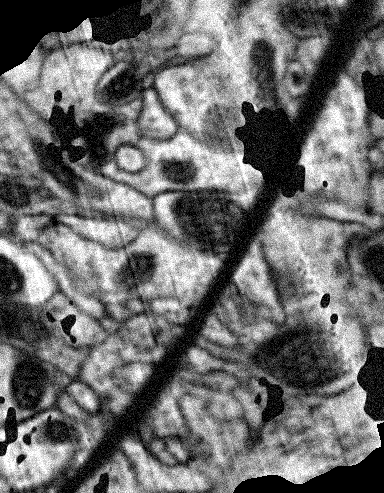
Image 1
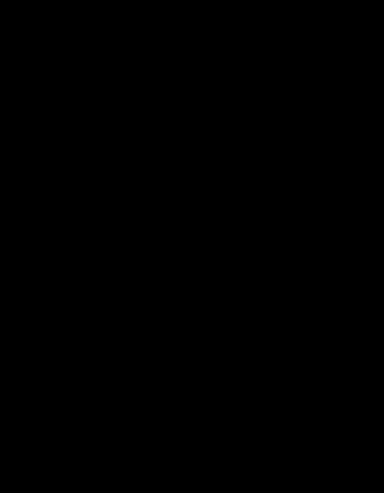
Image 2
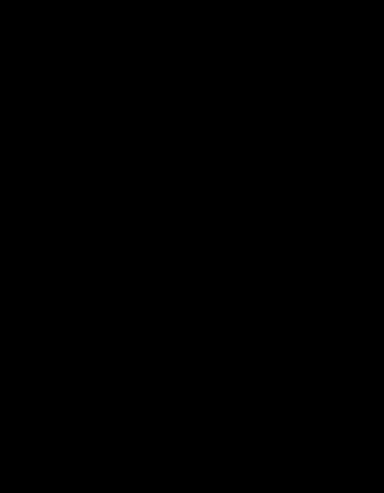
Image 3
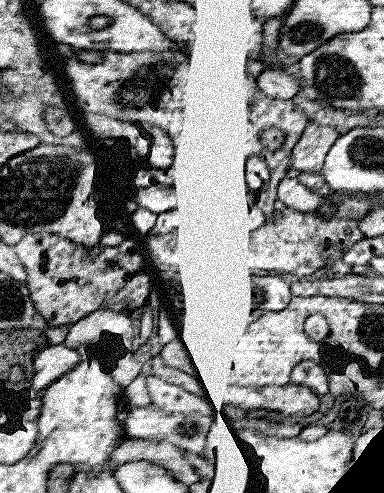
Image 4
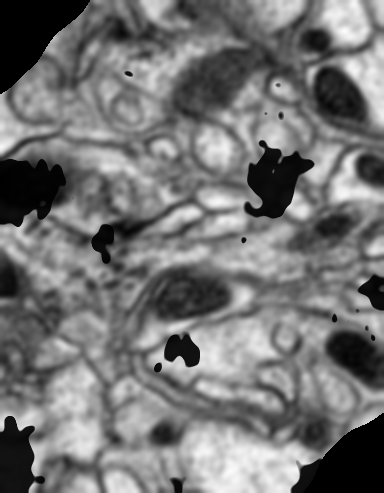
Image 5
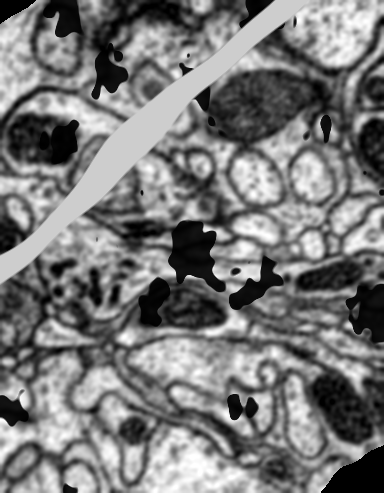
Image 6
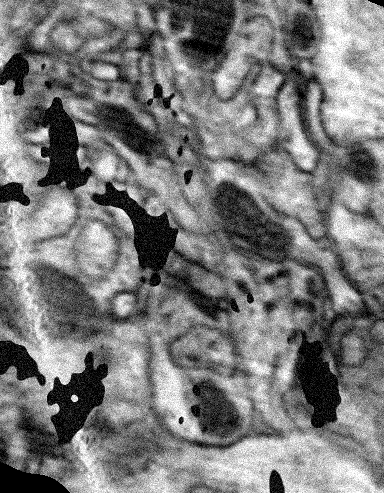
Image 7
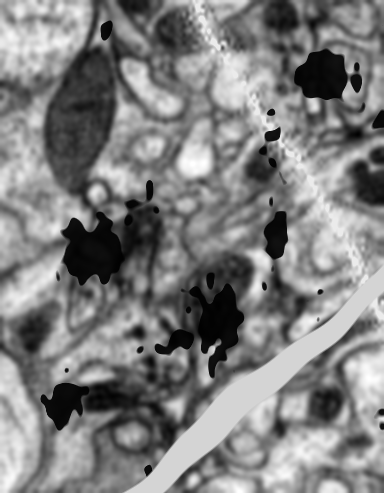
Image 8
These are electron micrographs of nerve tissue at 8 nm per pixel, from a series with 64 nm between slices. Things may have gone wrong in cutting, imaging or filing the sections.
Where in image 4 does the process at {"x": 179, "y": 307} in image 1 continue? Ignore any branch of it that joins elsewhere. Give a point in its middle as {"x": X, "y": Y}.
{"x": 256, "y": 219}

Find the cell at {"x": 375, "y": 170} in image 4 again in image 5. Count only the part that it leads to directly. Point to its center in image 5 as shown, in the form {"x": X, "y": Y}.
{"x": 369, "y": 176}

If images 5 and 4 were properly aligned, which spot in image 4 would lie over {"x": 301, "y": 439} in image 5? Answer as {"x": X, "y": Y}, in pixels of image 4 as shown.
{"x": 339, "y": 430}

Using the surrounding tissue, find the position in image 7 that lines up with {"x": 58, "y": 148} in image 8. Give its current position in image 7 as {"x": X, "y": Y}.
{"x": 66, "y": 329}

